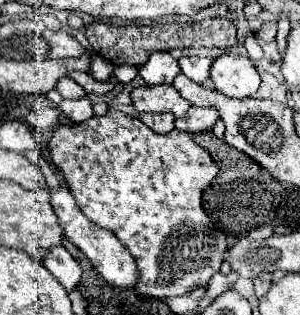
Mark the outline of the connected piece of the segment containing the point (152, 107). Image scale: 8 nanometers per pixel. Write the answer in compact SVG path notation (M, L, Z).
M153 85L139 87L131 95L137 113L175 113L175 117L183 117L191 103L185 101L173 85Z

